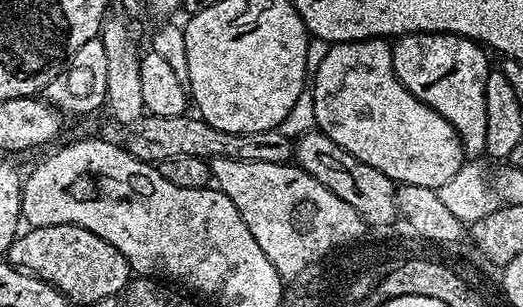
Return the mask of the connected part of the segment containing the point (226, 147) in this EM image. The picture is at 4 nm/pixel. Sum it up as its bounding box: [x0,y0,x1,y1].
[127,114,295,164]

